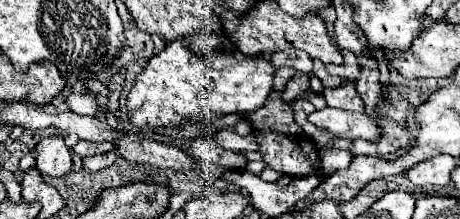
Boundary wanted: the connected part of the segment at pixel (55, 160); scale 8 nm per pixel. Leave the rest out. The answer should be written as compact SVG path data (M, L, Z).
M50 136L36 146L36 168L44 176L64 176L72 168L72 154L64 144L62 136Z

